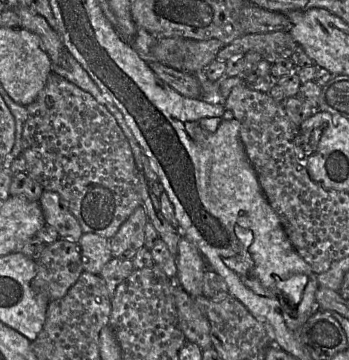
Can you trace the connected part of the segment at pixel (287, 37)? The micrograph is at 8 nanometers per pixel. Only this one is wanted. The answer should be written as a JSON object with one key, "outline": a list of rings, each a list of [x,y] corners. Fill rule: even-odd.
{"outline":[[[271,31],[243,34],[231,43],[224,45],[217,59],[226,61],[236,54],[256,51],[270,63],[291,57],[298,43],[289,31]]]}

